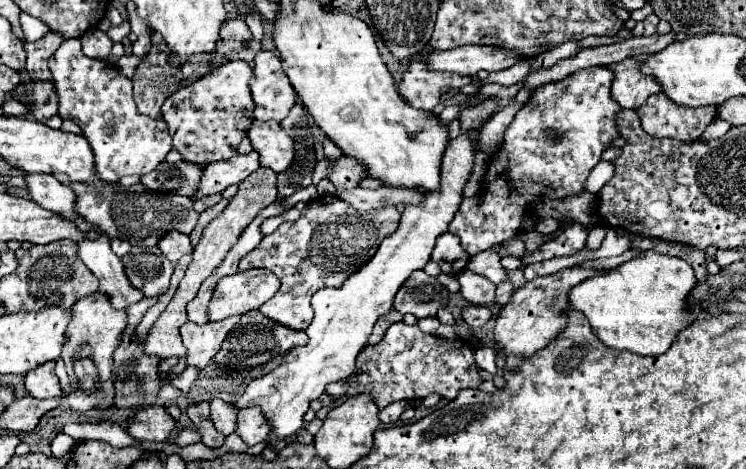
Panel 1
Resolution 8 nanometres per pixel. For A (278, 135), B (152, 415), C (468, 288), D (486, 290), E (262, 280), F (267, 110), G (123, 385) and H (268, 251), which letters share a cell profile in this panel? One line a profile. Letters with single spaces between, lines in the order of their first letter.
A
B
C D
E
F
G
H

